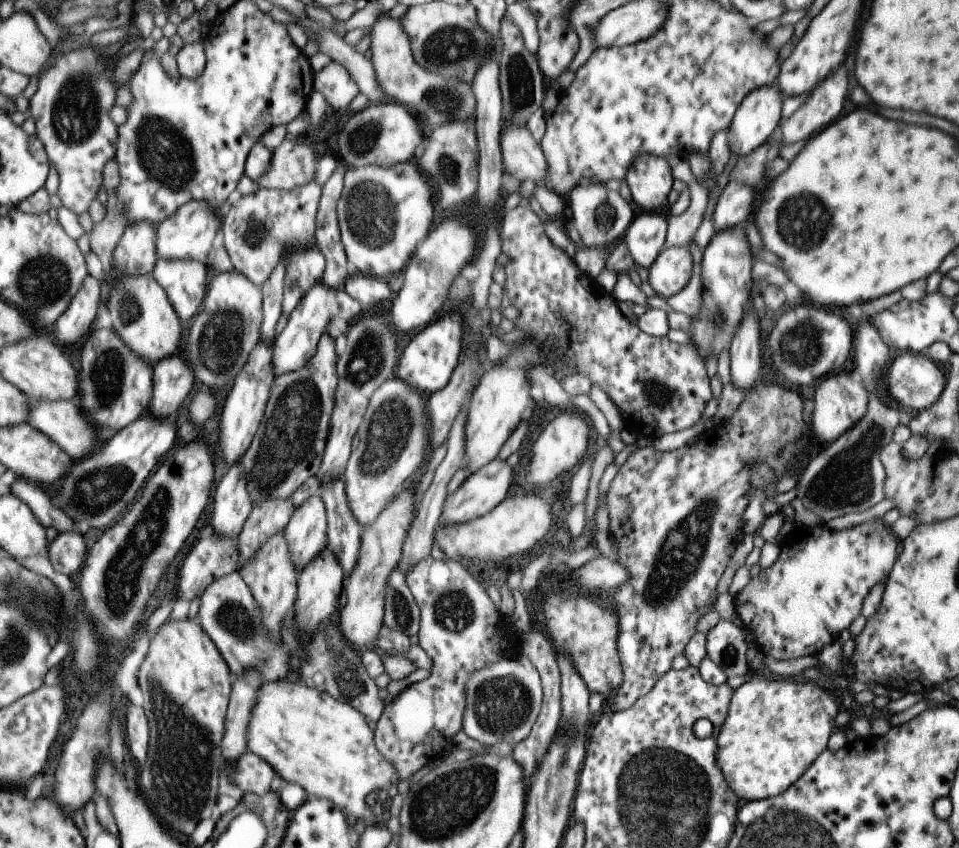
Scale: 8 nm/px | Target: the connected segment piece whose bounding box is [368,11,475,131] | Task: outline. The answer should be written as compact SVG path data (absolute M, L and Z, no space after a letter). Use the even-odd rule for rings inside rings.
M388 11L380 15L370 27L368 48L371 50L370 63L374 70L374 79L385 100L406 106L422 122L426 131L453 119L473 119L475 99L469 85L428 72L415 64L409 51L408 36L400 20L388 17L387 13Z

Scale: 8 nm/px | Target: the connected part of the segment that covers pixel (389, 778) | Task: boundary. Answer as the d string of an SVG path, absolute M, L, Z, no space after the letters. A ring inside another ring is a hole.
M285 678L263 681L249 711L244 735L246 750L264 760L282 780L297 782L307 791L308 797L329 799L345 816L363 818L366 826L369 823L378 824L365 804L365 796L377 788L389 788L399 781L393 766L375 748L373 733L367 726L366 718L350 704L305 686L300 680Z

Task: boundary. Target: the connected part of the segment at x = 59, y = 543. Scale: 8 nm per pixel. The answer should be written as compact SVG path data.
M75 531L58 533L49 543L47 560L56 573L69 577L80 570L87 553L82 536Z

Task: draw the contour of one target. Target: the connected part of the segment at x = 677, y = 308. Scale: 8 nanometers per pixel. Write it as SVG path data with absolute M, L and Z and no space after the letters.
M693 240L688 242L687 248L692 258L690 279L678 293L667 297L665 301L673 311L686 314L690 317L697 317L702 309L703 285L700 277L700 262L703 250Z

